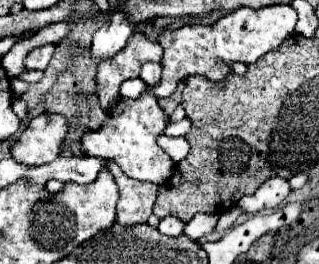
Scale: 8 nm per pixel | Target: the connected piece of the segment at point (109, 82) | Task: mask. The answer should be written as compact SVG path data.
M138 32L128 38L128 44L122 52L98 66L96 96L100 98L104 112L109 112L120 100L120 84L128 78L138 78L144 62L160 62L162 52L164 50L160 44L150 42L142 32Z

